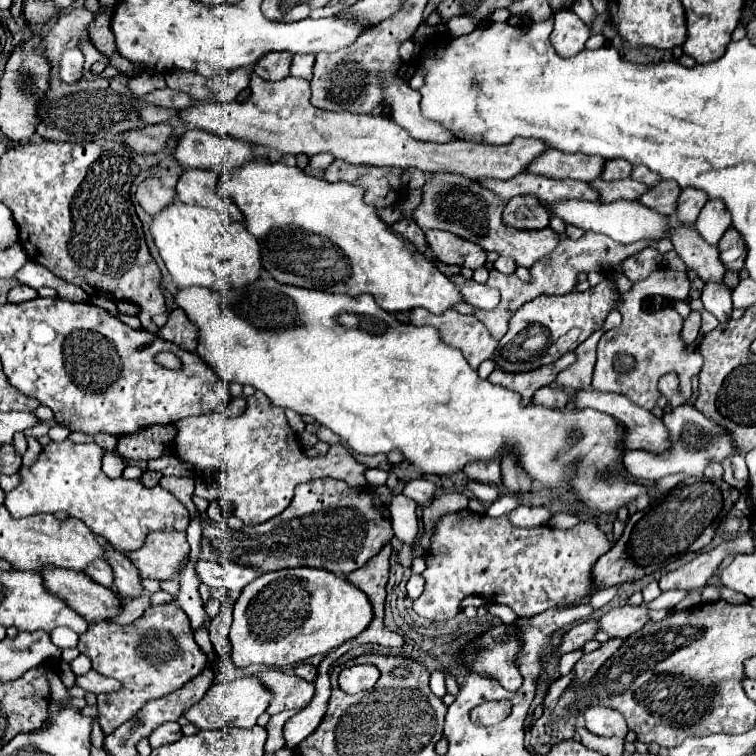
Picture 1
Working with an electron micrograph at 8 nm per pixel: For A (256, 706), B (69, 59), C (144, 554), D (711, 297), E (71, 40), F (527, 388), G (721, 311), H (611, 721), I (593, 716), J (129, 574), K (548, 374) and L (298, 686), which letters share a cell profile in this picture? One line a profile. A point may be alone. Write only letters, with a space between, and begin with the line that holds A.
A
B
C
D G
E
F K
H I
J
L

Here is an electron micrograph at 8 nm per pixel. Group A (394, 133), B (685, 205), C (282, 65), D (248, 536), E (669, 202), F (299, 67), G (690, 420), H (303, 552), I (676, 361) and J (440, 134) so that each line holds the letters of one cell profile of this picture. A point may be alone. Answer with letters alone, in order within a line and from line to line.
A
B
C
D H
E
F
G
I
J

